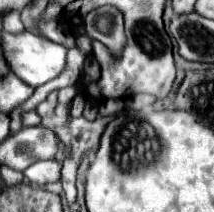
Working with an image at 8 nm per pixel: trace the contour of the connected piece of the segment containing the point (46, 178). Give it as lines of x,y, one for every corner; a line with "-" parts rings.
37,161
35,163
35,179
27,179
35,185
47,185
61,179
61,163
59,161

